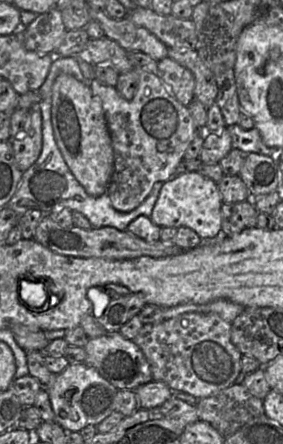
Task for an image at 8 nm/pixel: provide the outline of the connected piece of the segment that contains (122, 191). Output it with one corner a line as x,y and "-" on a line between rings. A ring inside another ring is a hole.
106,36
100,39
90,39
83,51
85,59
93,65
107,61
111,62
119,73
136,70
139,76
138,89
131,100
126,100
114,86
104,84
96,77
90,81
93,94
100,99
114,152
114,170
107,193
112,206
119,212
127,213
137,208
148,197
156,182
167,181
174,177
176,167
184,159
184,153
199,133
199,128
194,123
187,106
173,96
160,76
134,66
127,57
127,51
116,41

